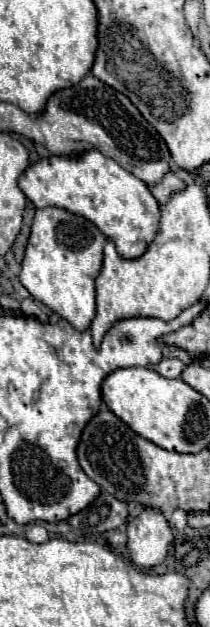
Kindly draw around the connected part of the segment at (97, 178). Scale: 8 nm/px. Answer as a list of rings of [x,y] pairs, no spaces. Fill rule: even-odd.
[[[85,152],[85,156],[81,156],[81,160],[73,160],[73,158],[63,158],[63,156],[49,156],[39,160],[37,164],[31,164],[19,180],[19,188],[25,192],[25,196],[37,206],[37,208],[47,208],[47,206],[55,206],[55,208],[63,208],[69,210],[77,216],[83,216],[87,220],[91,220],[109,240],[115,242],[117,252],[121,258],[133,260],[139,258],[147,252],[149,244],[153,242],[155,234],[159,232],[159,204],[153,198],[151,190],[147,188],[147,184],[143,180],[137,180],[131,172],[125,172],[125,168],[121,168],[115,160],[109,160],[107,156],[103,156],[101,152]]]

